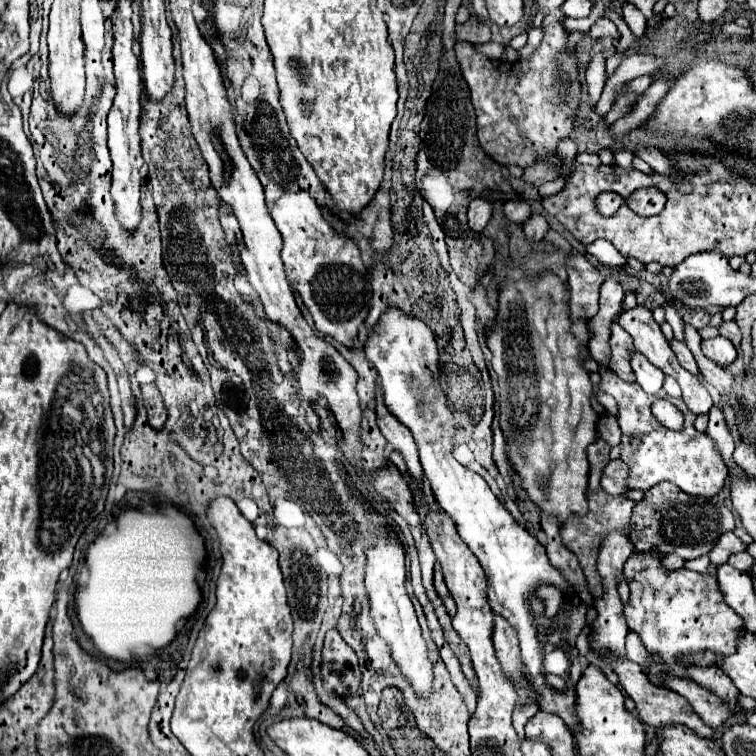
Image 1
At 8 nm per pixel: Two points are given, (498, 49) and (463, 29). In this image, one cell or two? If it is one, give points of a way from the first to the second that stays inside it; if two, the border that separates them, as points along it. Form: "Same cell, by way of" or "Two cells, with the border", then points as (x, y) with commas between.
Two cells, with the border (475, 45), (486, 44), (487, 42), (490, 42), (493, 39)

